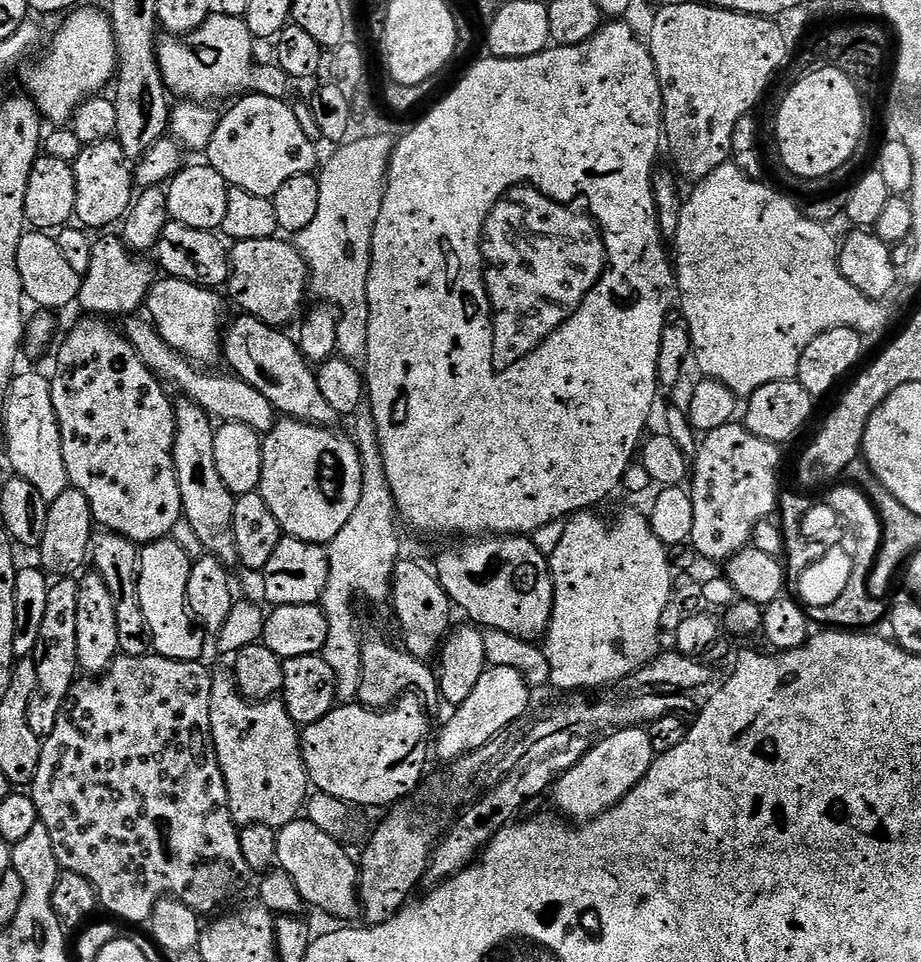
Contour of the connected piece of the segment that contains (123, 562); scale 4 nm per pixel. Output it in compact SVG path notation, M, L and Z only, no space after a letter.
M100 530L93 535L90 549L90 564L96 573L103 578L106 586L110 586L110 594L116 603L118 614L118 642L120 652L126 656L149 655L149 633L146 618L143 617L142 606L138 596L138 548L125 536L116 532Z

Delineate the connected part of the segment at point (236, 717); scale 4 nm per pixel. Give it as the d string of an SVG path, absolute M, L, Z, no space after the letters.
M217 671L210 686L210 730L218 766L226 782L226 794L230 798L230 814L236 825L245 828L257 824L279 830L305 811L310 785L308 771L300 757L301 729L290 718L283 699L248 700L229 673L227 676Z

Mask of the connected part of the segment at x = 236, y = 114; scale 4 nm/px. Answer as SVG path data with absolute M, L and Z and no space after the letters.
M255 94L241 95L236 101L228 113L221 115L206 149L207 164L218 170L227 184L270 198L278 194L282 182L317 171L317 141L306 138L302 126L298 126L298 118L294 118L291 103Z

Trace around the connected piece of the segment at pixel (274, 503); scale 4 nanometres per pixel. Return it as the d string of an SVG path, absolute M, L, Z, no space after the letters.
M280 418L263 437L262 478L258 491L266 506L270 506L270 514L278 518L280 531L285 537L327 546L338 530L346 526L350 514L354 514L358 498L362 498L360 449L347 435L344 436L339 436L332 428L321 428L319 424Z

